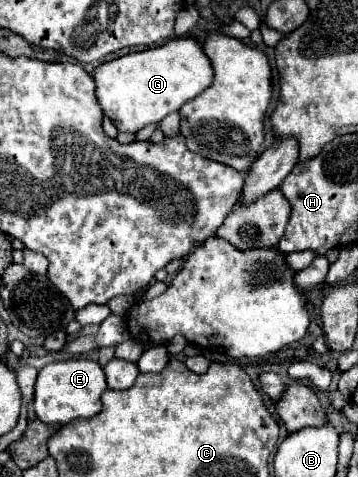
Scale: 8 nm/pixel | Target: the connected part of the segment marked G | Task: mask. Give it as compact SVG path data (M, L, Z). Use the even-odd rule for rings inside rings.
M173 39L165 45L139 53L129 53L101 63L93 71L95 95L103 113L119 131L137 133L149 123L157 123L211 85L213 71L207 55L195 39Z

